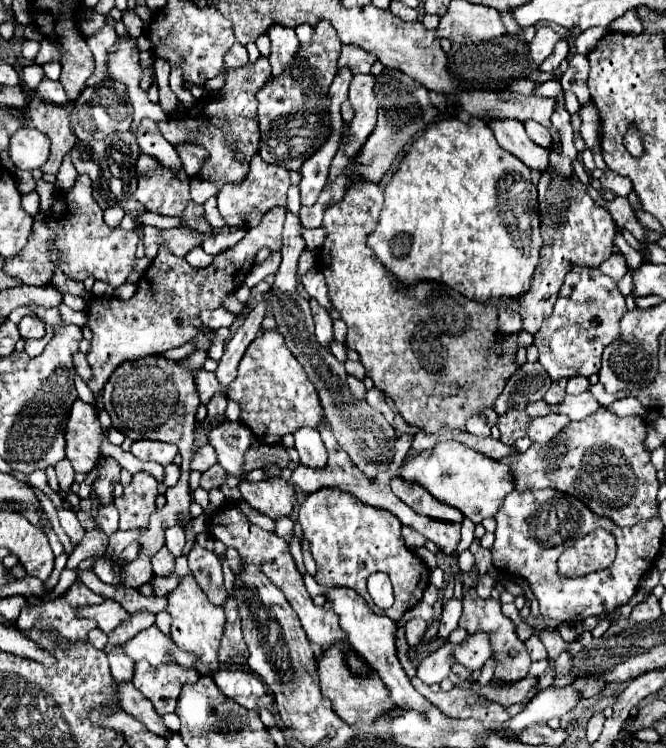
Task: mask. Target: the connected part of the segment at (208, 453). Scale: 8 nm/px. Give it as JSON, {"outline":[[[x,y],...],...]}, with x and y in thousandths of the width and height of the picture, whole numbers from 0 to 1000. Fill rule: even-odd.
{"outline":[[[303,595],[303,598],[297,598],[297,600],[291,603],[291,608],[288,608],[285,630],[300,630],[300,632],[306,632],[306,630],[312,630],[321,619],[324,619],[324,608],[321,608],[318,598],[315,598],[315,595]]]}

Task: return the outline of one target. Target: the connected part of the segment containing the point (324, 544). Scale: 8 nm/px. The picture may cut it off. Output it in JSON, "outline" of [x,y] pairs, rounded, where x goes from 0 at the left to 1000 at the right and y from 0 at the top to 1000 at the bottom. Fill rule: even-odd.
{"outline":[[[480,654],[456,670],[447,683],[447,697],[453,702],[453,713],[465,726],[468,745],[474,750],[477,766],[474,777],[486,785],[523,785],[532,787],[541,798],[547,798],[556,814],[568,822],[580,822],[589,830],[598,830],[613,814],[619,814],[631,801],[634,790],[643,782],[646,766],[631,745],[625,745],[604,721],[604,699],[595,689],[580,680],[565,680],[559,675],[544,672],[538,664],[514,656],[514,654]],[[574,763],[586,769],[592,782],[592,811],[575,817],[556,801],[550,778],[556,766]]]}

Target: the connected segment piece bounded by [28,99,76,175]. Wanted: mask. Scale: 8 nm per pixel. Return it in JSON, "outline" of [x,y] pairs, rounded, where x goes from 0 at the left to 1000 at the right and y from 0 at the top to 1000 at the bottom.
{"outline":[[[48,132],[42,138],[42,154],[45,154],[45,167],[60,172],[63,178],[69,178],[78,189],[75,210],[60,226],[63,226],[63,231],[81,231],[84,234],[96,207],[114,191],[114,180],[105,170],[102,148],[90,140],[69,138],[63,132]]]}

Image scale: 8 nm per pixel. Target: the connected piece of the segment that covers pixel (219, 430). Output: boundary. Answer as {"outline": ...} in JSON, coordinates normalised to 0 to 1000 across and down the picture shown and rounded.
{"outline":[[[336,563],[321,571],[312,571],[309,582],[312,582],[312,592],[321,598],[327,608],[327,619],[345,635],[369,640],[369,635],[363,632],[363,616],[369,600],[378,595],[378,576],[357,563],[354,566]]]}

